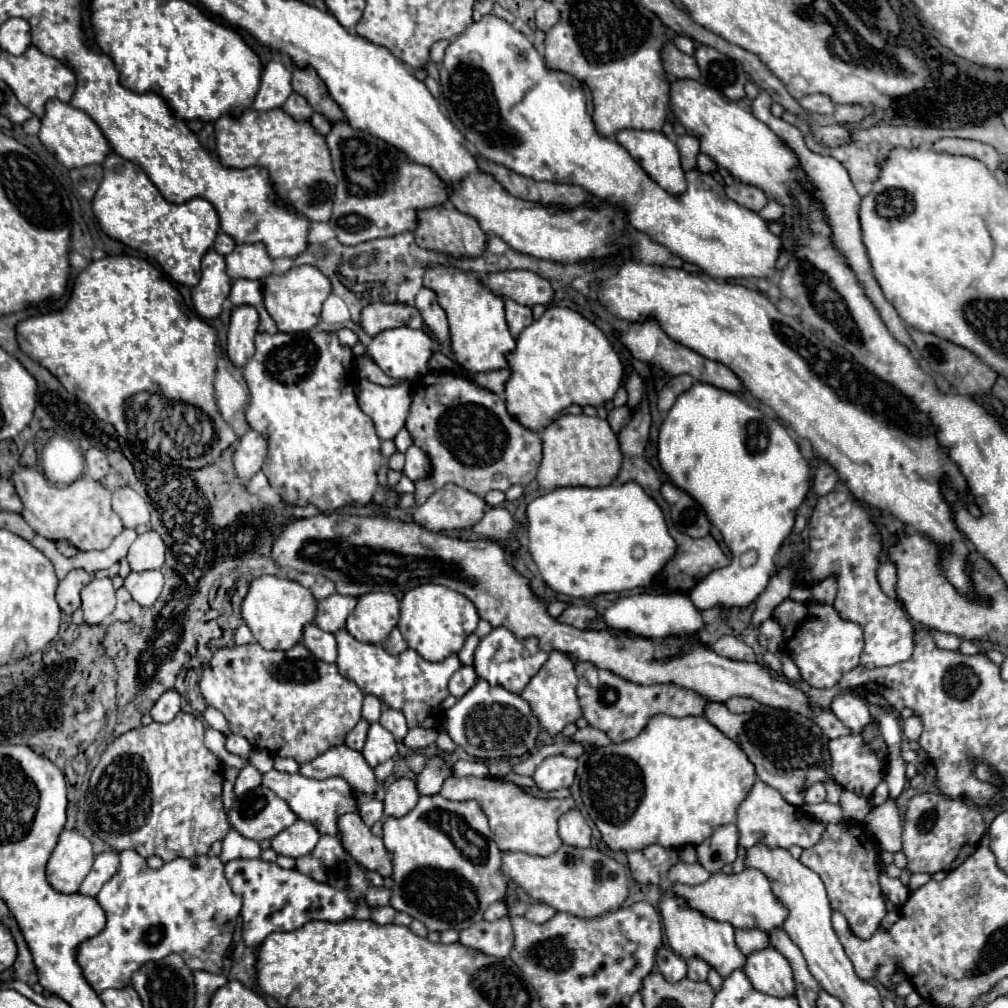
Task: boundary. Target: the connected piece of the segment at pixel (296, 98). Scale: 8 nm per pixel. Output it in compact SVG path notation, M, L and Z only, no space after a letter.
M292 93L290 97L288 97L288 101L284 103L284 107L282 107L290 117L294 117L296 121L310 121L310 117L312 117L312 107L308 105L308 101L302 97L302 95L298 95L298 93Z

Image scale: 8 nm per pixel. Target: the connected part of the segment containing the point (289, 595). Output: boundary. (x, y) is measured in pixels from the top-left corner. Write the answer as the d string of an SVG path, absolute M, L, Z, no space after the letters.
M264 575L252 581L246 599L242 601L242 619L250 627L254 639L264 649L292 649L296 643L302 643L302 629L308 623L314 623L316 599L314 595L296 581Z

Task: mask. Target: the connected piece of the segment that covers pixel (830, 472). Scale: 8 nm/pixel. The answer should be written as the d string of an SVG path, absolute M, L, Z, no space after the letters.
M820 465L814 473L814 481L812 481L812 489L816 495L826 495L830 493L838 483L838 473L830 467L830 465Z

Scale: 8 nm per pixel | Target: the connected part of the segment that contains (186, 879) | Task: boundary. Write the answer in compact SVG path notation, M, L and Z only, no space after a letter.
M134 851L120 853L118 873L98 893L98 903L106 911L106 927L96 937L84 941L78 949L78 963L84 971L90 987L100 995L104 989L124 989L130 985L130 975L146 961L158 961L170 953L186 957L190 969L204 969L208 973L224 973L224 953L234 937L236 917L242 909L242 899L232 893L230 883L224 875L224 863L220 857L200 855L196 859L178 857L164 863L160 869L150 869L146 859Z

